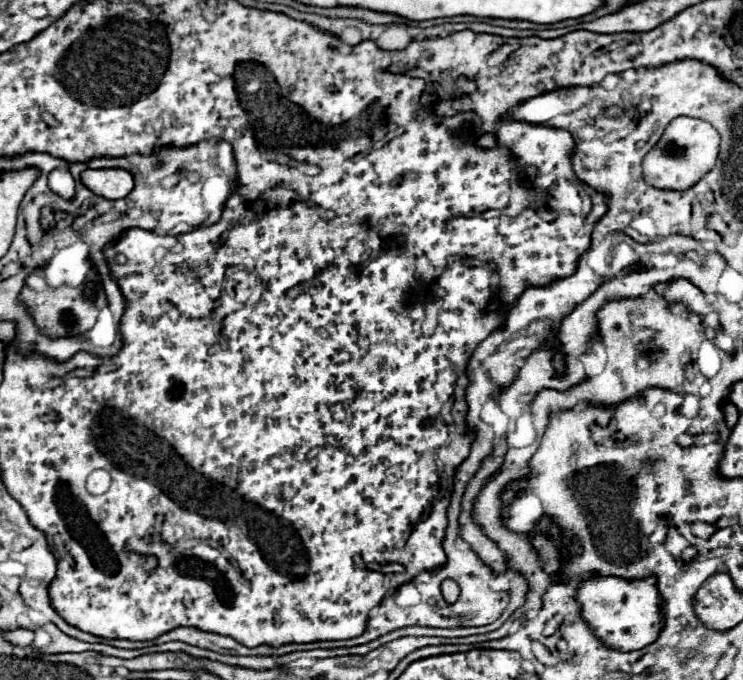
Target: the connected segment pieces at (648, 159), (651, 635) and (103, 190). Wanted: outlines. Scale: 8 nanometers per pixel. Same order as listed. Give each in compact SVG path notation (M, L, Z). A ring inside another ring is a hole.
M687 116L677 117L667 126L656 146L643 157L643 179L655 189L687 191L713 169L720 143L719 133L708 122ZM669 145L674 146L673 149L677 149L679 153L667 153Z
M595 577L583 583L577 601L583 605L583 617L593 627L593 633L605 645L619 651L637 651L653 643L663 627L661 597L655 579L627 581L619 577Z
M87 169L81 175L85 187L105 199L123 199L133 189L133 177L125 169Z

